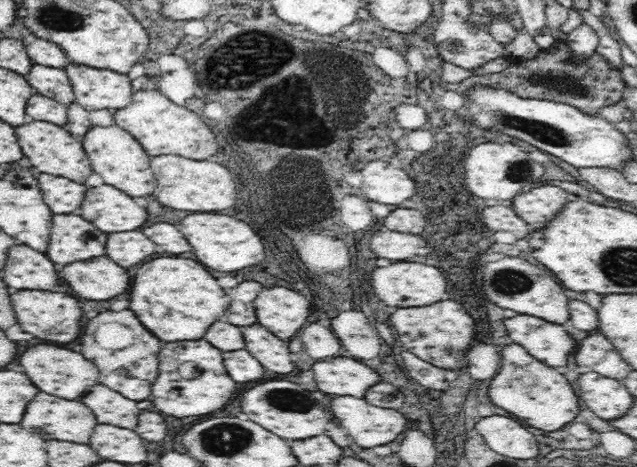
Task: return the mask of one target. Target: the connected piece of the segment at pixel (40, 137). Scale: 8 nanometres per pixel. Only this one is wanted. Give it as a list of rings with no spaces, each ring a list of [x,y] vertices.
[[[33,121],[33,123],[17,127],[17,139],[25,153],[25,159],[29,159],[31,165],[37,167],[41,173],[49,173],[55,177],[67,177],[81,185],[87,183],[91,175],[95,173],[81,139],[77,139],[73,133],[69,133],[61,125],[55,125],[49,121]]]

